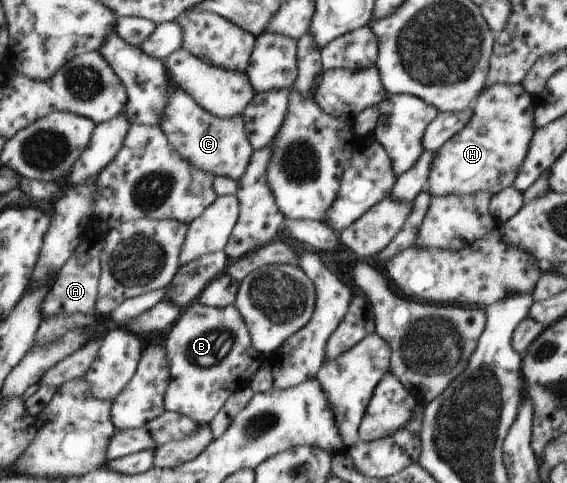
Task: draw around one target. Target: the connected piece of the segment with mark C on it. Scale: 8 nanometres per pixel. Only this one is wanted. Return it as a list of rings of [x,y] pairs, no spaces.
[[[171,79],[169,84],[171,84],[169,96],[167,96],[167,104],[165,104],[159,127],[171,144],[171,148],[183,160],[191,162],[193,166],[213,176],[231,178],[233,181],[239,180],[245,174],[255,150],[247,138],[242,114],[237,114],[233,118],[217,118],[207,110],[203,110],[183,88],[175,86]]]

